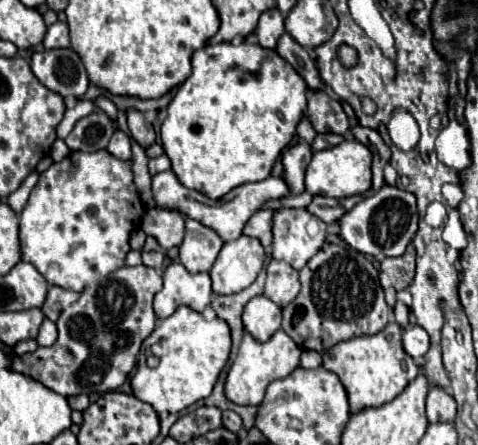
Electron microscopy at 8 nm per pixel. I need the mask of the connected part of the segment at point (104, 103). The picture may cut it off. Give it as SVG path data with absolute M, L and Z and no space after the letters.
M103 96L98 97L94 101L97 104L97 106L100 109L104 110L106 114L114 121L115 129L118 129L118 124L117 124L118 109L115 106L115 104L111 100Z

